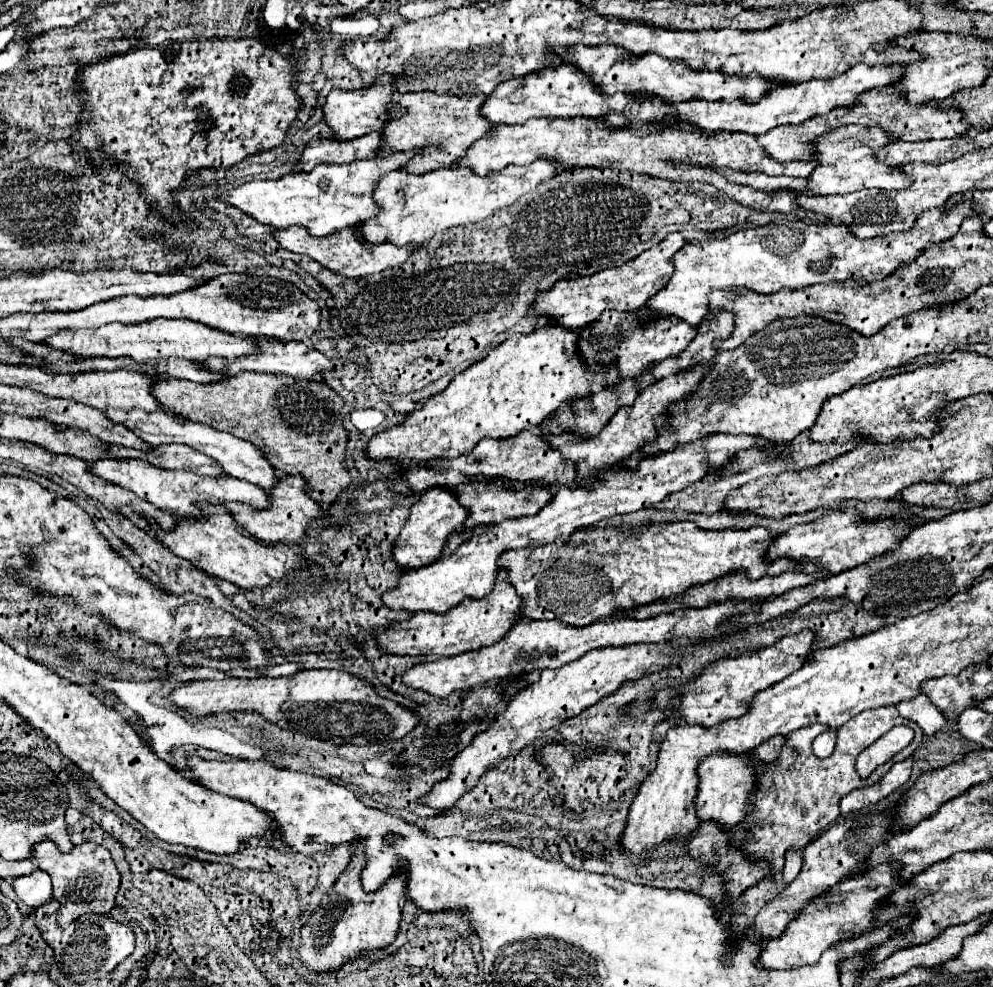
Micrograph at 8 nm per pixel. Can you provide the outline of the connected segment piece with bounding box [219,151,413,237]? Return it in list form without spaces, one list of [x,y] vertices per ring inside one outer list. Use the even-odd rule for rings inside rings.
[[[393,151],[389,155],[377,155],[375,159],[353,161],[347,165],[317,165],[311,173],[289,173],[277,181],[245,183],[237,189],[223,191],[219,199],[255,217],[259,223],[267,223],[277,229],[303,225],[311,235],[325,237],[375,217],[381,211],[373,199],[377,181],[381,181],[389,171],[403,169],[411,157],[413,153],[409,151]]]

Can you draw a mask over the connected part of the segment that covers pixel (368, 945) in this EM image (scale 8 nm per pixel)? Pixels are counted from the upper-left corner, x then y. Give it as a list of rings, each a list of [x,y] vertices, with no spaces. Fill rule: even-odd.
[[[363,841],[355,843],[355,851],[349,867],[337,879],[333,889],[323,897],[321,907],[317,907],[311,919],[303,925],[301,931],[301,961],[313,971],[335,971],[343,963],[357,959],[369,949],[381,949],[395,941],[395,933],[401,921],[401,909],[407,901],[407,871],[395,871],[377,891],[367,893],[361,885],[361,871],[365,867],[365,845]]]

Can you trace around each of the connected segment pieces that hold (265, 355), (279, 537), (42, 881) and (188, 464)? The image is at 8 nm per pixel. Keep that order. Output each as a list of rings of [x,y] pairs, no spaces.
[[[269,341],[269,345],[261,349],[261,353],[237,357],[237,361],[221,361],[219,357],[209,357],[209,361],[201,365],[209,365],[213,369],[229,369],[229,375],[237,375],[243,371],[257,371],[257,373],[283,373],[295,379],[315,379],[333,369],[333,363],[321,351],[309,349],[309,345],[301,341]]]
[[[289,475],[281,477],[279,485],[271,489],[269,495],[273,497],[273,505],[265,511],[249,509],[249,505],[225,505],[233,513],[233,517],[237,517],[237,521],[241,521],[245,529],[263,543],[301,545],[307,541],[307,525],[317,517],[327,517],[325,511],[309,497],[309,485],[305,483],[303,477],[289,477]]]
[[[35,869],[31,875],[17,877],[13,881],[13,887],[15,887],[15,893],[29,907],[39,907],[39,905],[53,899],[53,895],[51,895],[51,877],[41,869]]]
[[[101,445],[101,449],[109,449],[113,457],[143,457],[145,461],[171,469],[171,471],[191,471],[207,477],[223,477],[223,467],[205,453],[189,447],[189,445],[159,445],[157,453],[137,453],[135,449],[121,449],[121,445]]]

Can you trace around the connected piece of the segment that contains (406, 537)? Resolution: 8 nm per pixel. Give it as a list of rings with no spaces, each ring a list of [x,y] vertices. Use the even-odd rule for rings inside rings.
[[[431,487],[425,491],[411,507],[411,515],[397,537],[395,549],[393,549],[393,559],[403,567],[403,569],[417,569],[423,565],[429,565],[439,559],[447,539],[455,533],[465,533],[465,521],[469,517],[469,511],[459,503],[457,495],[449,491],[447,487]]]

